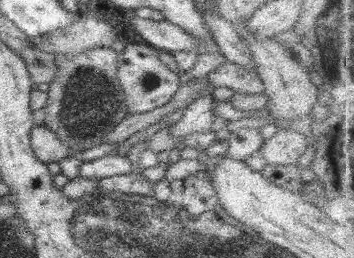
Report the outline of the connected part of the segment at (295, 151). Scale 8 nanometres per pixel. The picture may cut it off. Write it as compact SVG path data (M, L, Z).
M279 131L275 137L263 142L257 153L269 165L291 165L295 163L307 147L307 139L297 131Z

